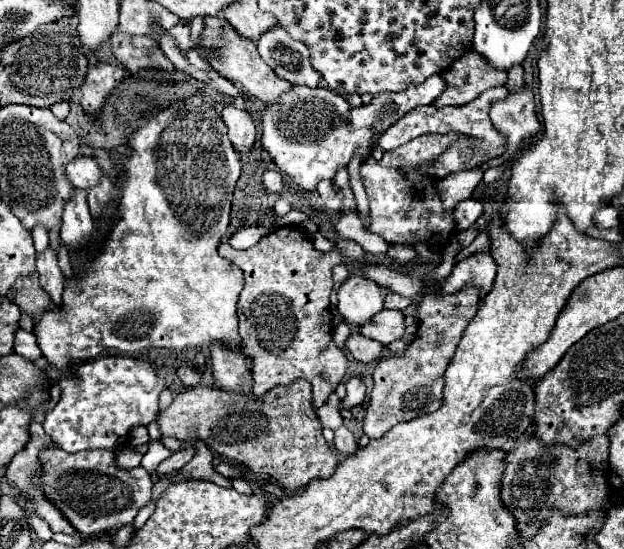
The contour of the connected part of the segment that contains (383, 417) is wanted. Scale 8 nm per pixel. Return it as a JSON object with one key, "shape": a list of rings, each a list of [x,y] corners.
{"shape":[[[441,283],[427,285],[417,305],[417,333],[413,343],[401,353],[389,353],[383,357],[373,373],[375,387],[365,415],[365,433],[371,439],[381,439],[393,425],[411,421],[419,415],[437,411],[443,405],[443,375],[449,361],[455,355],[465,325],[475,317],[479,309],[479,289],[467,287],[451,295],[439,295]]]}

